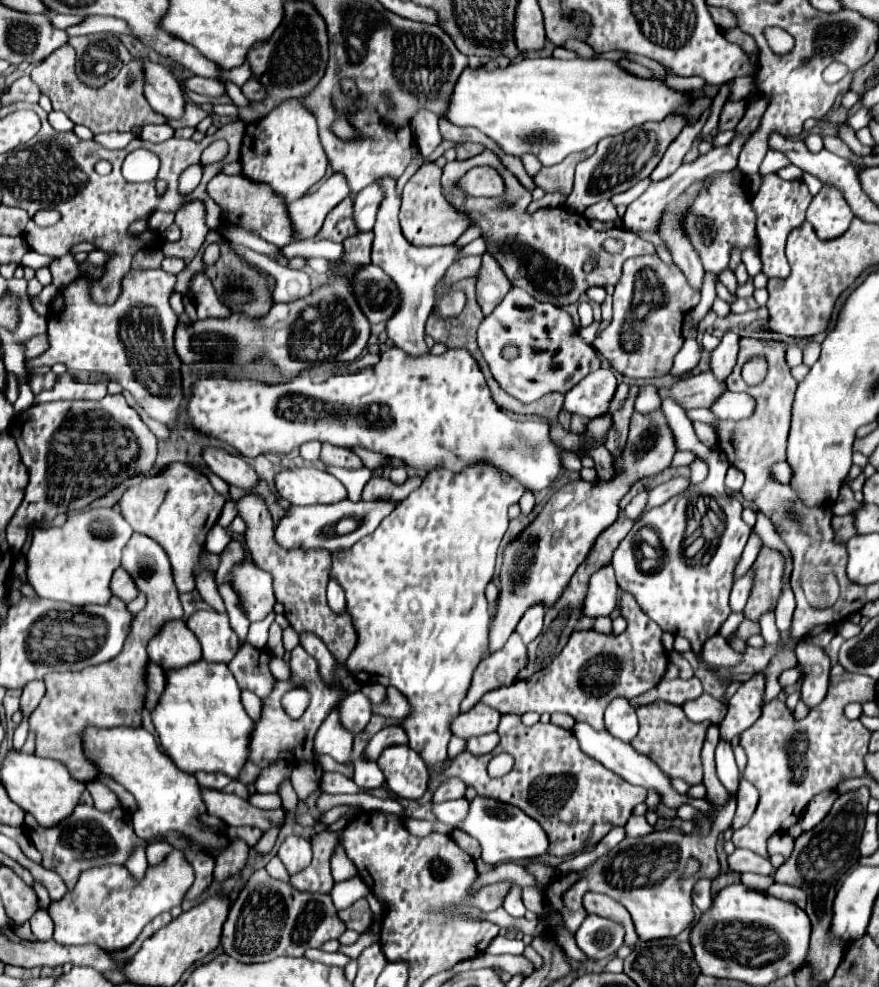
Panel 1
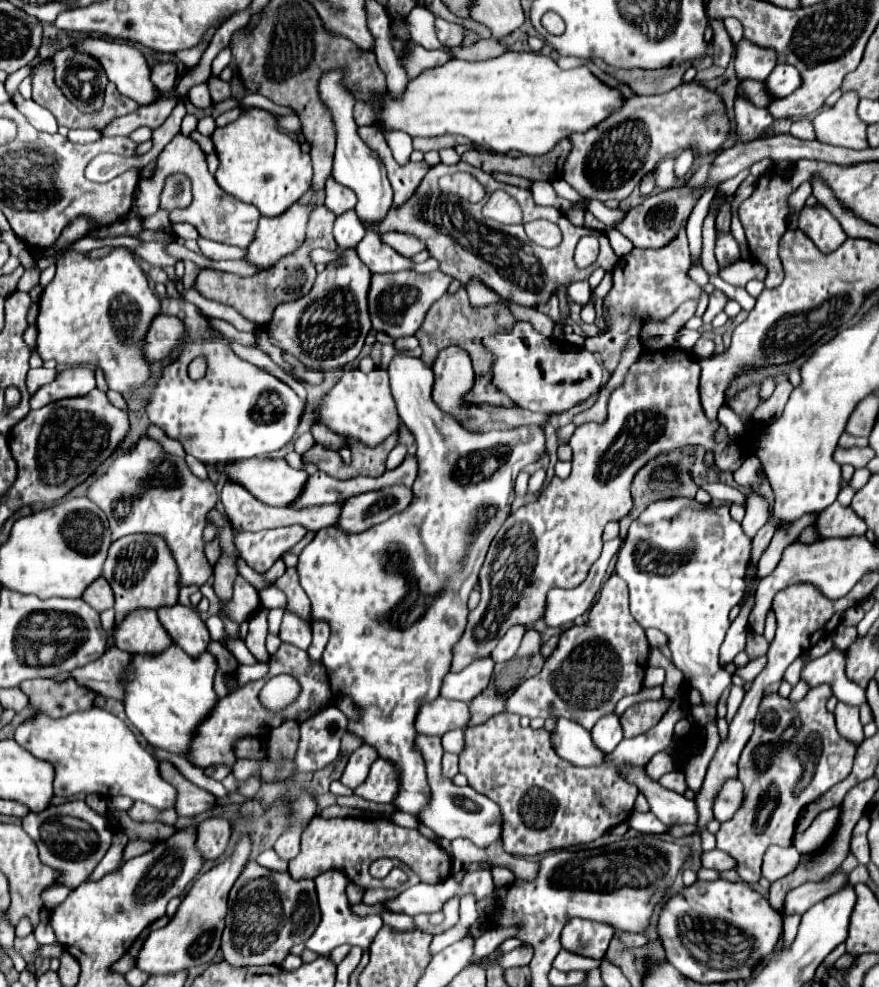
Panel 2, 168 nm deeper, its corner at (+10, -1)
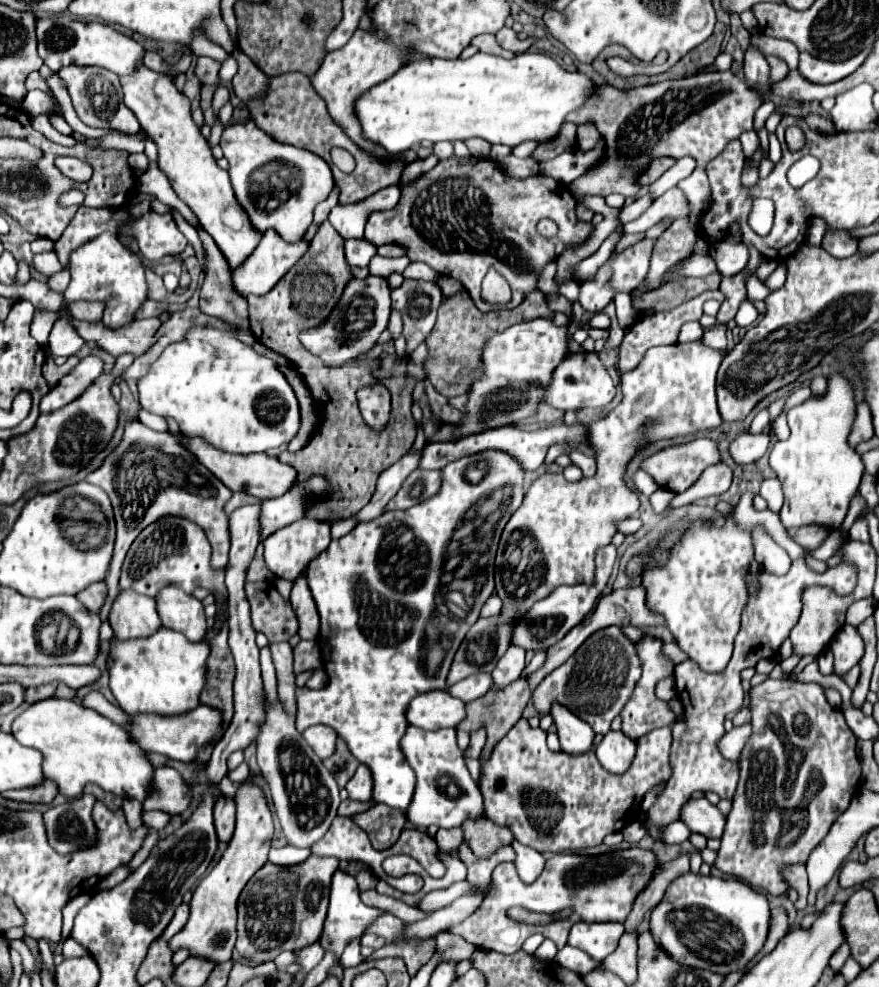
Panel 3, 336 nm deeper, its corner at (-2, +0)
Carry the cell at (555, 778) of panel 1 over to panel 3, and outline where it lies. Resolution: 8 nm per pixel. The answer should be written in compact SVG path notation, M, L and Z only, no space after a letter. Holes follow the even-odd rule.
M521 718L497 744L489 764L481 766L481 794L485 816L499 826L505 826L513 832L515 840L525 846L531 846L539 852L567 852L567 850L583 850L589 846L599 846L603 838L611 832L623 830L627 824L637 820L639 804L647 790L653 786L667 782L671 778L671 732L669 726L657 728L637 740L637 756L625 776L609 776L595 758L595 750L587 750L583 754L567 754L567 752L551 752L545 744L545 732L541 728L531 728L525 718Z

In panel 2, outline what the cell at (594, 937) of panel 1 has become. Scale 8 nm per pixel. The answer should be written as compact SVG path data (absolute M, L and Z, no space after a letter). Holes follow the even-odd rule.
M571 919L561 933L561 945L563 949L577 955L603 959L611 937L613 937L611 925L585 919Z

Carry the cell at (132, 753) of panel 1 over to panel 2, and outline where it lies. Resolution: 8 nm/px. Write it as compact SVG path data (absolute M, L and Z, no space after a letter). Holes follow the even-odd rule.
M89 709L81 713L71 713L69 717L51 719L45 715L39 715L35 719L27 717L15 731L15 741L25 747L35 757L47 759L55 767L55 795L57 797L71 797L71 795L87 795L87 793L99 793L103 797L117 797L127 795L133 801L143 801L151 807L157 807L159 811L173 809L177 803L177 789L159 773L159 763L145 751L145 747L137 741L135 733L115 715L107 713L105 709Z

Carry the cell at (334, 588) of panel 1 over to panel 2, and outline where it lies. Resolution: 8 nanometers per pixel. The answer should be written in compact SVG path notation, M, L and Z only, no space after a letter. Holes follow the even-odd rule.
M319 619L319 621L313 621L311 629L313 629L313 643L307 653L309 653L309 657L315 657L315 661L317 661L317 659L321 659L321 653L329 639L329 625Z

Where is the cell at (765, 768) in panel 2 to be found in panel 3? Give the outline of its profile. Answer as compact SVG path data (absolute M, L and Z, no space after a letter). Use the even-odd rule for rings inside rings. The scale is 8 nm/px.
M769 678L763 684L751 686L749 708L753 732L739 756L739 784L713 866L725 874L741 878L753 888L763 888L773 896L783 896L789 884L781 870L789 864L807 864L813 848L817 848L817 844L827 836L837 816L849 808L851 798L861 784L857 738L845 724L843 712L829 706L819 684Z

